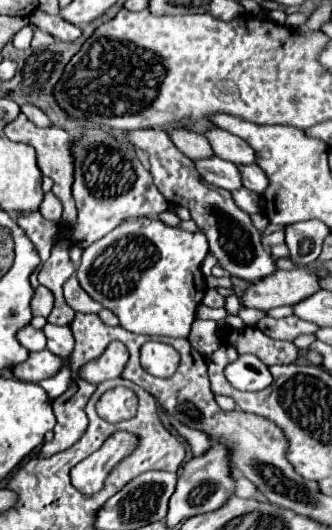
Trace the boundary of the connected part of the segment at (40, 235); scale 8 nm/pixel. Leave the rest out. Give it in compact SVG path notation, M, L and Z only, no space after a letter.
M29 212L17 218L17 224L25 230L27 238L31 238L31 242L35 244L35 250L39 252L41 262L45 262L51 254L53 248L53 238L59 230L57 222L49 222L45 220L39 212Z

